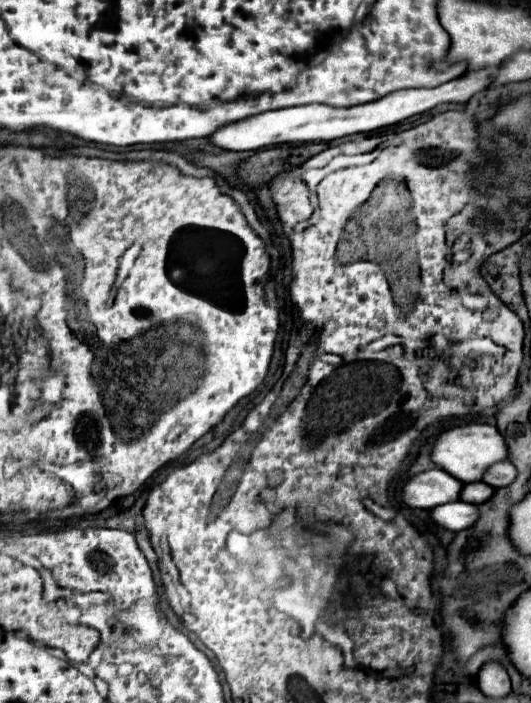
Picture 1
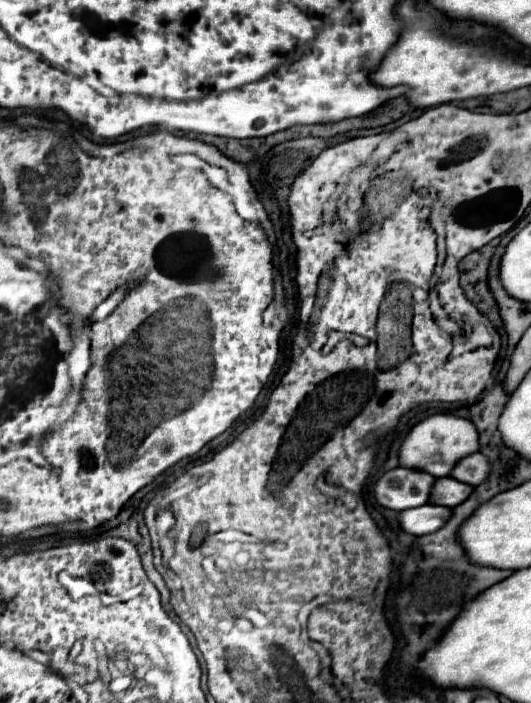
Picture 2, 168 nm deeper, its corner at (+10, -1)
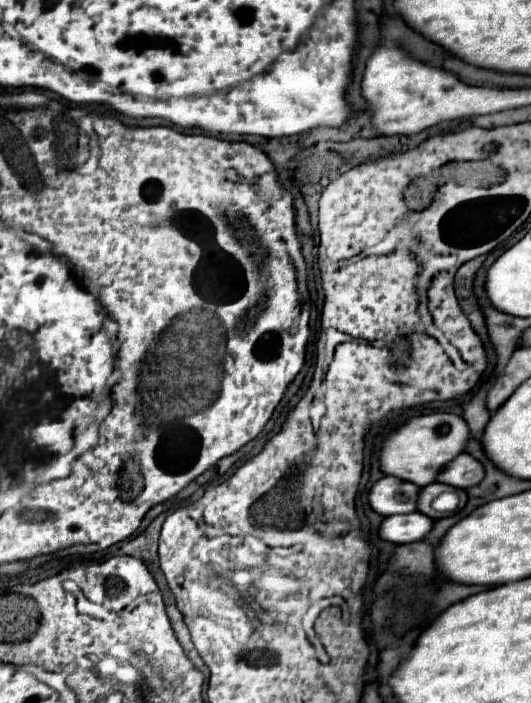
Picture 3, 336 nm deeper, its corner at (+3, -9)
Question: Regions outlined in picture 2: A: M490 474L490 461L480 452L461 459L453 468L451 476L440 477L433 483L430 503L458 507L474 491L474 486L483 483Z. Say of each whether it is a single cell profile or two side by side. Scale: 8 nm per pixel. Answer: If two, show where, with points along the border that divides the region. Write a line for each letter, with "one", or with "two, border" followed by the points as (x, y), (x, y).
A: two, border (449, 476), (453, 476), (473, 486)

